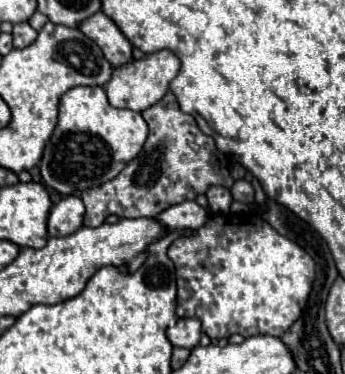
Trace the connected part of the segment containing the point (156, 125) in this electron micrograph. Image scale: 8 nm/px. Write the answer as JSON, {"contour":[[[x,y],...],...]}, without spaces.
{"contour":[[[171,91],[141,115],[149,125],[149,137],[141,157],[129,161],[113,181],[83,191],[83,203],[87,209],[85,227],[99,227],[109,215],[117,215],[121,219],[155,217],[169,205],[187,199],[195,201],[197,195],[205,195],[213,185],[233,185],[233,179],[227,175],[225,157],[219,155],[215,141],[197,127],[191,115],[179,109]]]}

